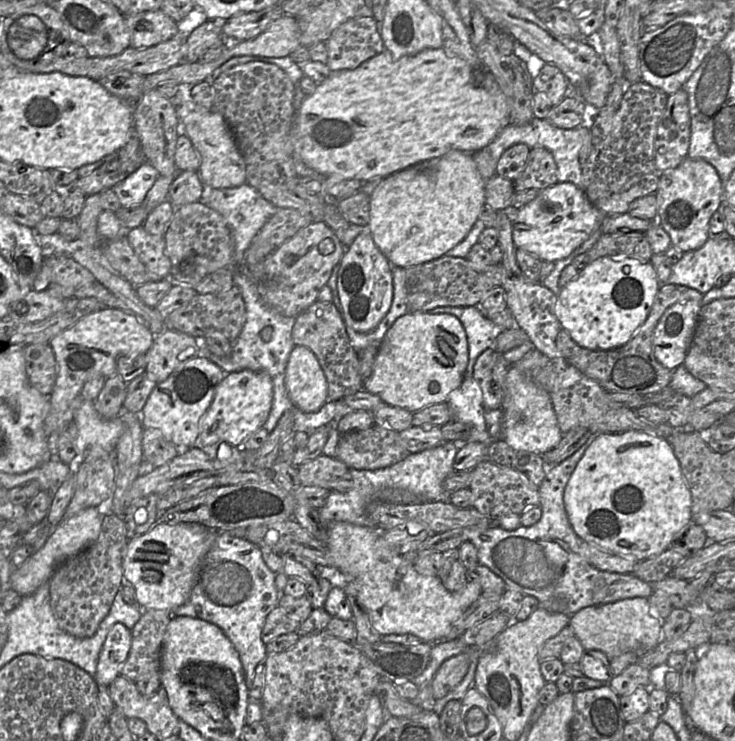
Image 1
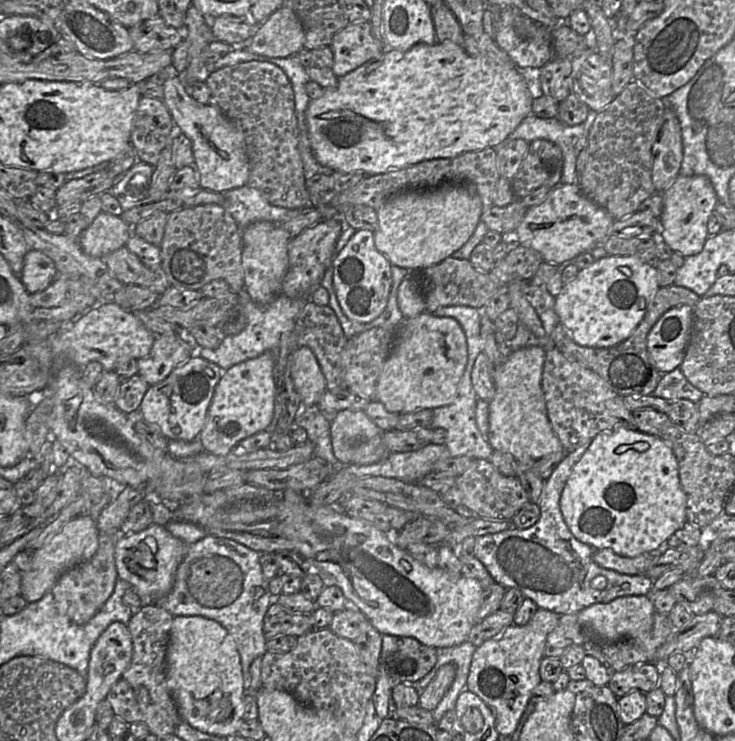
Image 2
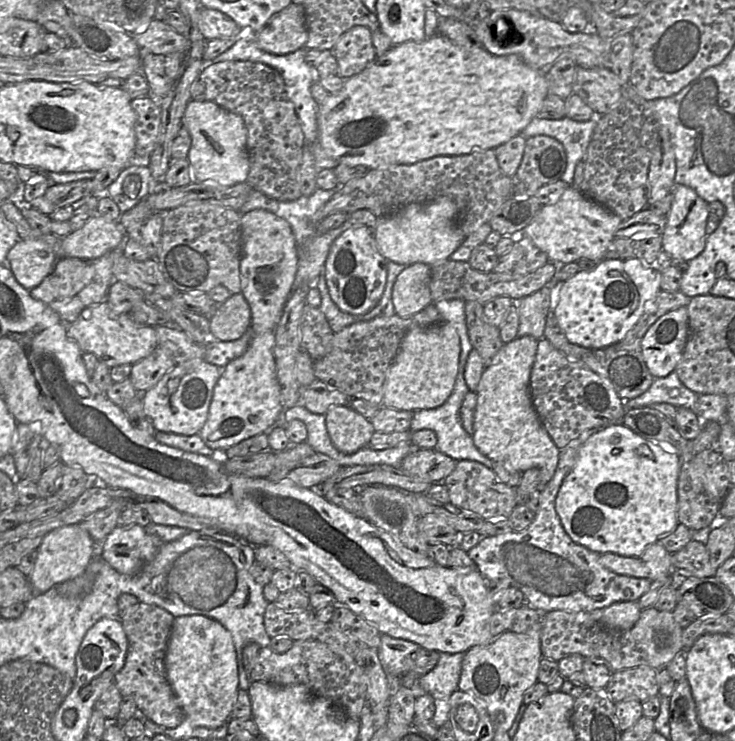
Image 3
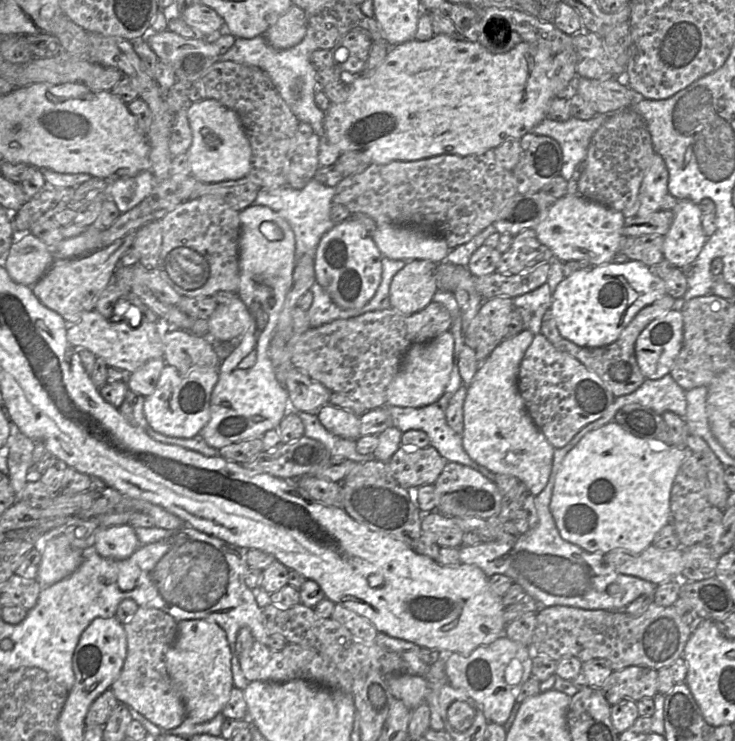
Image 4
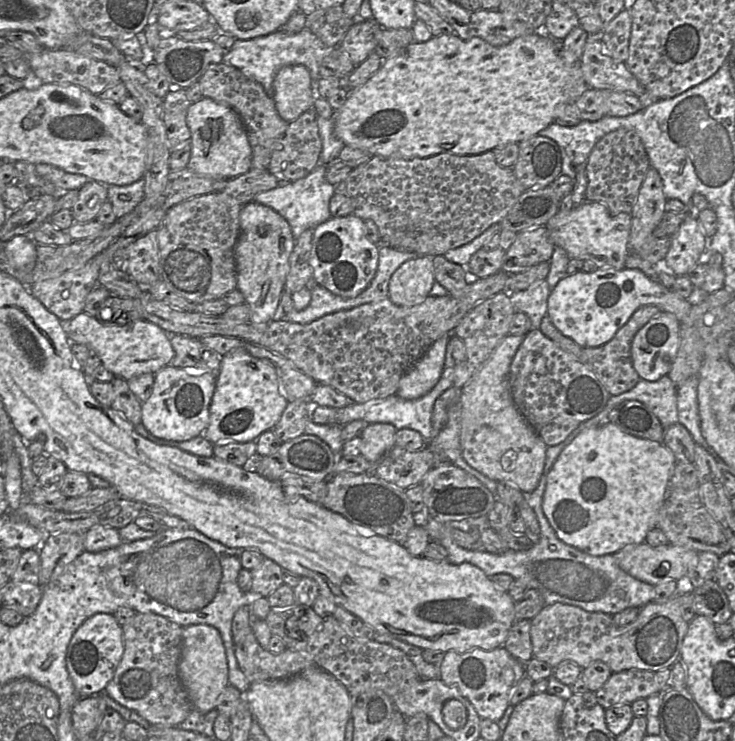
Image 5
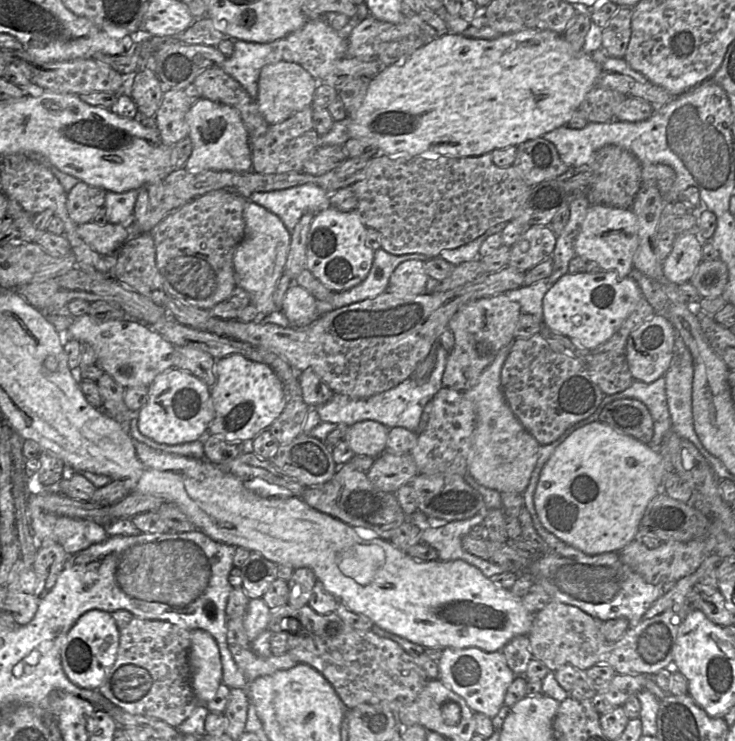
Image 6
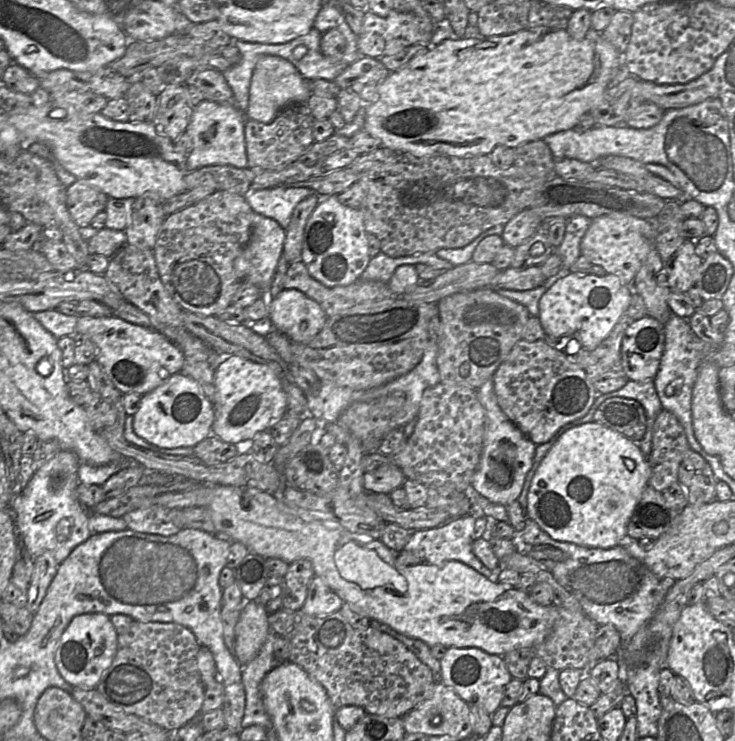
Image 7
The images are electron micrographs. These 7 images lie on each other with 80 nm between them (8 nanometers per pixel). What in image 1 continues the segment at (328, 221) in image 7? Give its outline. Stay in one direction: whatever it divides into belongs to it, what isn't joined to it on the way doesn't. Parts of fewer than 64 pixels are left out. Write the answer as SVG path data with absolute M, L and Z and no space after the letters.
M364 230L346 247L338 264L337 293L345 325L358 332L373 330L389 311L393 300L393 266Z

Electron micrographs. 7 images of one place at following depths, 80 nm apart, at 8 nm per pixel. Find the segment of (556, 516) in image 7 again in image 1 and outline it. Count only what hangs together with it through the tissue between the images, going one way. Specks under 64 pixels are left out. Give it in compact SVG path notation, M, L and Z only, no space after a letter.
M642 432L602 433L577 463L563 494L569 523L582 540L616 555L642 561L671 547L675 535L691 520L691 493L670 443Z

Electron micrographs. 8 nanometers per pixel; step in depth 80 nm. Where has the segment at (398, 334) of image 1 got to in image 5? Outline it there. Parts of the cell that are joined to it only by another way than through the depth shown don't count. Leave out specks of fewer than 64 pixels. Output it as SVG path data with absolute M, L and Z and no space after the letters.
M449 334L437 339L425 354L402 376L396 395L406 400L427 394L439 381L445 364Z

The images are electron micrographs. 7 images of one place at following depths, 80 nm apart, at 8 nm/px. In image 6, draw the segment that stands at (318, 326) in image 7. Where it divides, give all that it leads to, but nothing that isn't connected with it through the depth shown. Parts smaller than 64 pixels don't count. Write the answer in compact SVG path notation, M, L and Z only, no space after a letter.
M292 284L286 291L280 309L290 326L306 327L318 317L317 300L302 286Z

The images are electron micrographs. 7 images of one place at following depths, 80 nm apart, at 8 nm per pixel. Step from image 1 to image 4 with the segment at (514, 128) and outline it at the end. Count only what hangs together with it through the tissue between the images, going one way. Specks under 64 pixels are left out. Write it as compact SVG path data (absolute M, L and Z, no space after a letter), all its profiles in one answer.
M597 113L589 120L571 117L565 122L551 121L545 117L529 133L549 136L558 142L563 160L560 175L568 181L577 166L585 160L594 133L613 114L615 113Z

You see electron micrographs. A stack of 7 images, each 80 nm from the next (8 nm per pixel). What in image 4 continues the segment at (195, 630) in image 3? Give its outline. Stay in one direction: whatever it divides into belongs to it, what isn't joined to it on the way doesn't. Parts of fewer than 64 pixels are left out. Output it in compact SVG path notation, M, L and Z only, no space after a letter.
M203 619L178 622L178 634L175 643L166 654L166 667L172 683L177 690L186 710L186 716L195 723L204 723L221 713L229 701L234 687L231 670L232 653L225 631L216 623Z

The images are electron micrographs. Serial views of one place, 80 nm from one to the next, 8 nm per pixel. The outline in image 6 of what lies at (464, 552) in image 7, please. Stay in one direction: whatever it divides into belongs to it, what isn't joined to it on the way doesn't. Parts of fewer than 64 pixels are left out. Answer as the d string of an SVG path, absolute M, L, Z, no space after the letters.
M476 514L464 520L454 520L441 527L431 527L422 530L421 542L434 547L438 551L439 561L463 560L482 571L491 578L505 571L507 567L495 564L468 553L462 546L462 538L467 535L473 526L483 524L485 517Z

